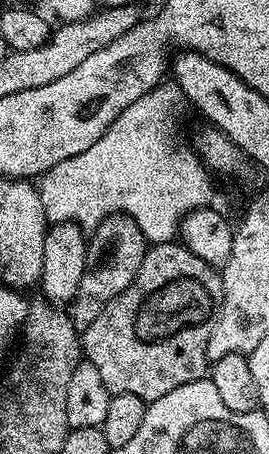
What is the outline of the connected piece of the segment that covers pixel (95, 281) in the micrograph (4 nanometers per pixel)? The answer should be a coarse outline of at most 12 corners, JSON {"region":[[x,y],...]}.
{"region":[[114,214],[87,240],[71,304],[78,330],[131,286],[146,251],[130,216]]}

